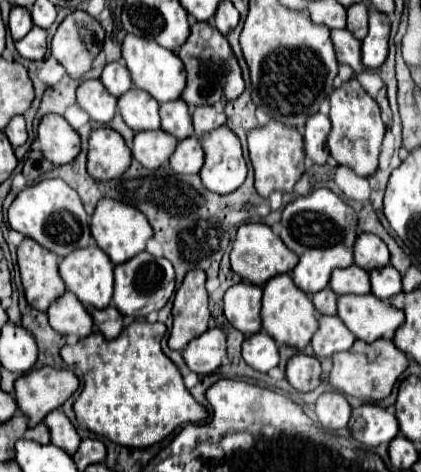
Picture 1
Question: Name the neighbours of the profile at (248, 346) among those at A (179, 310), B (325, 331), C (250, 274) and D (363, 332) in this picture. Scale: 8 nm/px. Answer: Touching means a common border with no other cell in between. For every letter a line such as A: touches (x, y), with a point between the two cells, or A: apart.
A: apart
B: apart
C: apart
D: apart

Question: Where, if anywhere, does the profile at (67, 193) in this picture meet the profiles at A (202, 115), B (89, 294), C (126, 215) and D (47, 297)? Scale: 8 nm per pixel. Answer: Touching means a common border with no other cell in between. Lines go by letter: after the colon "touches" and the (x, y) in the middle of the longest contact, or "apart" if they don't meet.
A: apart
B: touches (77, 248)
C: touches (90, 228)
D: touches (43, 246)

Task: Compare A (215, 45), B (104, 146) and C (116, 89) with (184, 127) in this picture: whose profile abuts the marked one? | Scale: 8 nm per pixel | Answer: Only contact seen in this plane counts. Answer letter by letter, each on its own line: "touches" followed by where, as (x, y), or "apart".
A: touches (185, 102)
B: apart
C: apart

